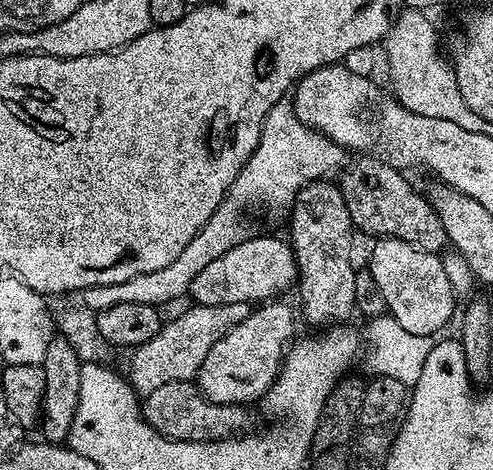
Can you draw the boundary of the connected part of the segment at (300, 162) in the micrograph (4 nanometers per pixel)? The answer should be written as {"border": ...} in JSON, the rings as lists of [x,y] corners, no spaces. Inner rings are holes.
{"border":[[[284,100],[278,102],[265,116],[263,127],[261,128],[261,140],[257,144],[257,148],[249,156],[249,160],[245,164],[245,168],[237,176],[237,180],[231,185],[231,190],[224,198],[223,203],[217,208],[217,212],[213,212],[213,216],[205,224],[205,228],[201,228],[201,232],[195,239],[187,245],[185,252],[181,252],[181,256],[177,256],[177,260],[173,260],[173,264],[169,264],[169,268],[161,268],[157,272],[149,272],[137,276],[133,280],[129,280],[125,284],[113,284],[106,287],[106,301],[112,302],[150,302],[152,304],[164,304],[163,302],[171,302],[174,298],[179,298],[182,294],[188,293],[191,281],[195,279],[197,274],[201,272],[207,264],[213,264],[213,260],[217,260],[219,256],[229,252],[231,248],[239,242],[245,241],[249,236],[249,230],[243,227],[243,213],[251,210],[254,206],[260,206],[263,210],[283,210],[295,201],[295,195],[303,189],[309,182],[318,182],[324,176],[339,176],[347,169],[349,165],[348,151],[344,150],[333,140],[329,140],[324,134],[320,134],[317,130],[312,130],[300,120],[295,114],[295,107],[290,101]]]}

